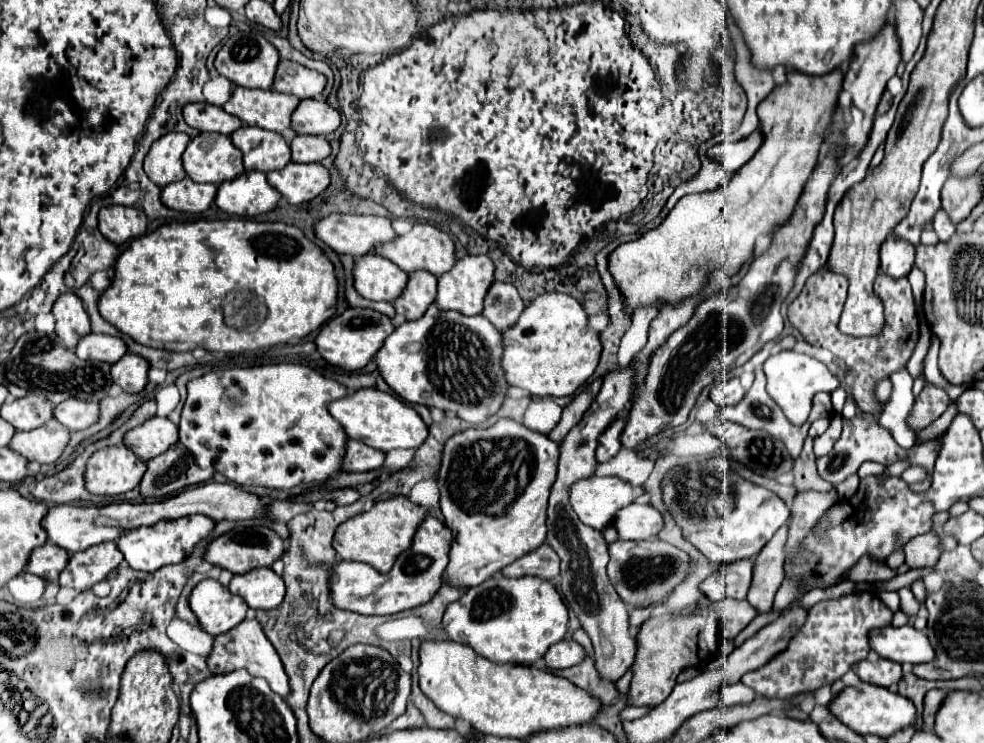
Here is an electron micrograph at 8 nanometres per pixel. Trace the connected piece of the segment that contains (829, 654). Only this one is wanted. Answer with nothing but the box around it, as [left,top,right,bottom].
[741,591,893,699]

